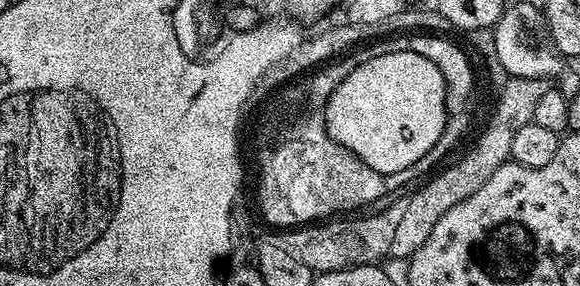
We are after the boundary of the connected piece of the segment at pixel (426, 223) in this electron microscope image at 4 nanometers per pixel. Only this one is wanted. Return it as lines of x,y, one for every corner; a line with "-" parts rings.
510,77
500,95
492,119
475,139
470,149
450,167
435,172
409,198
405,200
403,219
389,245
389,256
394,259
410,258
428,239
436,221
452,207
476,193
480,186
496,171
500,164
510,159
514,132
533,122
537,102
550,89
545,78

